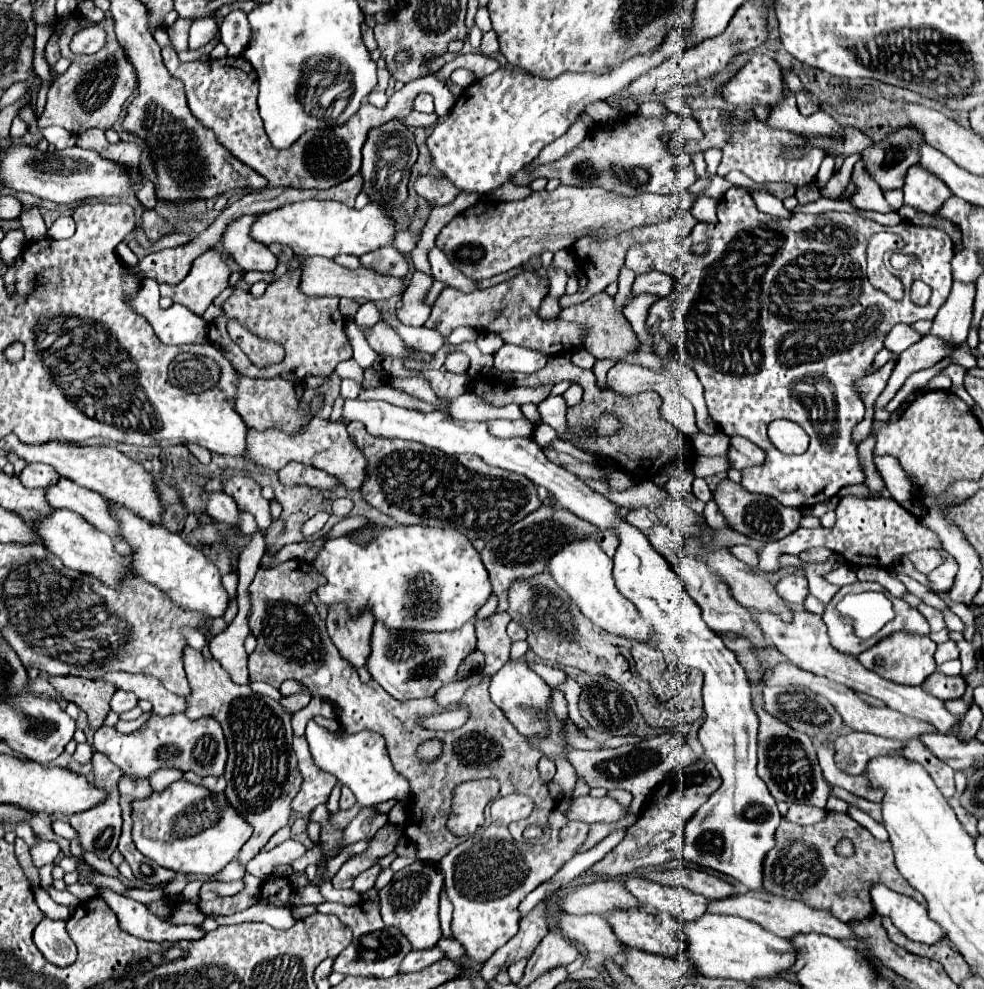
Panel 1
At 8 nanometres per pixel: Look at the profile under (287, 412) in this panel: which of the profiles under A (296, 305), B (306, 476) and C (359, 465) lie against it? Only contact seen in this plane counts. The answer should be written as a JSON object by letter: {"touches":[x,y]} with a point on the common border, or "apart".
{"A":{"touches":[270,377]},"B":"apart","C":{"touches":[280,430]}}

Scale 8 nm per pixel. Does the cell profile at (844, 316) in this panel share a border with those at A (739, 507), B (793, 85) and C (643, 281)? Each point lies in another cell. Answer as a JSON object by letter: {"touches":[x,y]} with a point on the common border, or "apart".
{"A":{"touches":[768,496]},"B":"apart","C":{"touches":[671,277]}}

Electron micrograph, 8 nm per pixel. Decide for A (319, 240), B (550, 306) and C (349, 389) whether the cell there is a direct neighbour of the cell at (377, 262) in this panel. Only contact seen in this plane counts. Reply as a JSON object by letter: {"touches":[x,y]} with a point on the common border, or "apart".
{"A":{"touches":[375,250]},"B":"apart","C":"apart"}

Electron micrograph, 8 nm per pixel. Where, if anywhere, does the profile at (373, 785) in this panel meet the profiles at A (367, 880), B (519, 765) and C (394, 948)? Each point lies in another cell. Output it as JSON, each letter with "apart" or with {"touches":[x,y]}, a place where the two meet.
{"A":"apart","B":{"touches":[388,756]},"C":"apart"}

